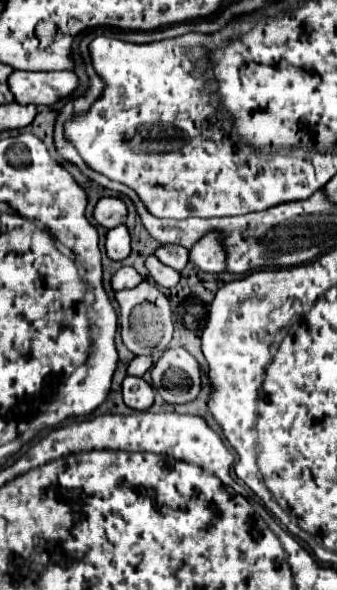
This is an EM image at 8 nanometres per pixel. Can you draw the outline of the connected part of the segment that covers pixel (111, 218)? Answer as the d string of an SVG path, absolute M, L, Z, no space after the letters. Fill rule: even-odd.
M101 198L93 210L95 220L103 228L115 228L119 224L125 224L127 220L127 206L121 198Z

